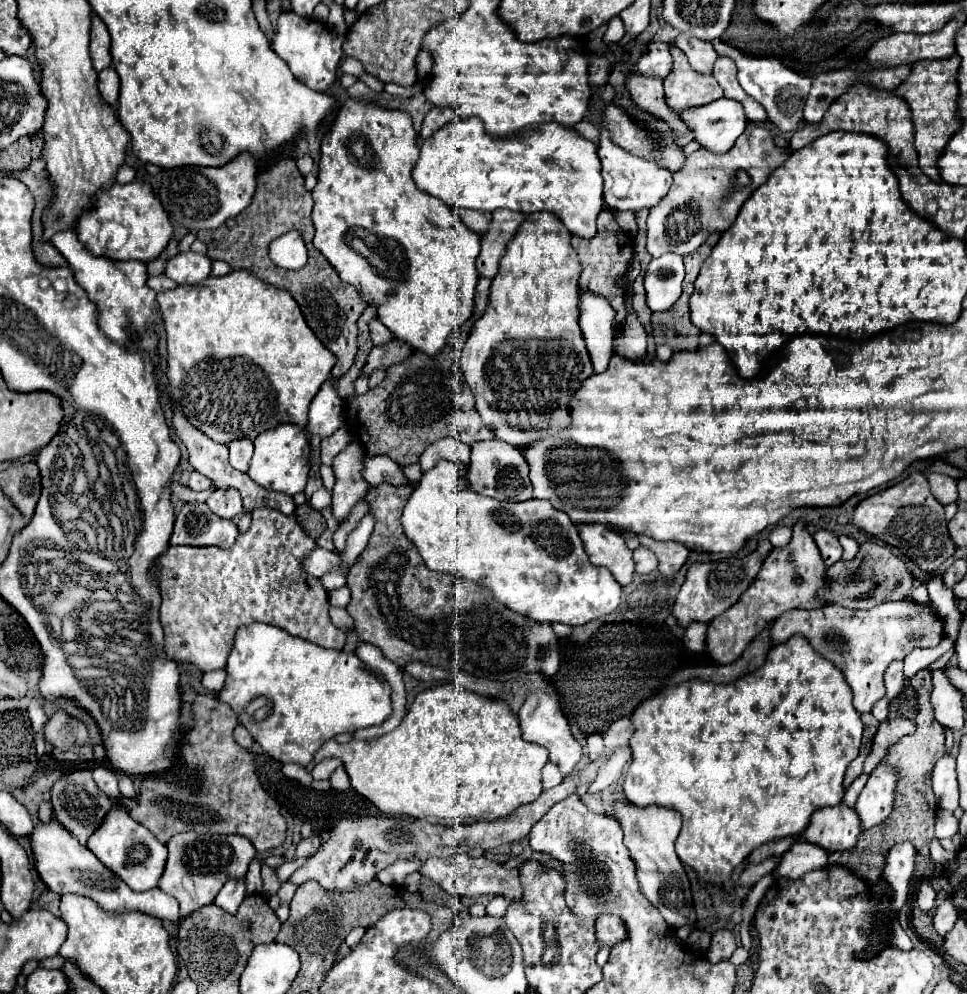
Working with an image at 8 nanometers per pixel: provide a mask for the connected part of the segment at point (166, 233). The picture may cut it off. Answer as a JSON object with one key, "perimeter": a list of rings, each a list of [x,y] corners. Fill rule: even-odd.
{"perimeter":[[[135,180],[131,184],[117,184],[117,186],[113,186],[113,190],[97,192],[93,200],[95,200],[93,210],[83,214],[77,222],[77,238],[81,244],[85,244],[85,248],[93,256],[105,256],[111,260],[139,260],[145,264],[161,256],[161,252],[165,250],[165,246],[169,244],[169,240],[173,236],[173,228],[171,228],[171,222],[161,206],[161,202],[157,200],[157,196],[153,194],[153,188],[147,182]],[[101,218],[103,218],[103,222],[109,222],[109,220],[119,222],[129,230],[129,238],[123,248],[107,250],[107,248],[99,246],[97,234],[103,224]]]}

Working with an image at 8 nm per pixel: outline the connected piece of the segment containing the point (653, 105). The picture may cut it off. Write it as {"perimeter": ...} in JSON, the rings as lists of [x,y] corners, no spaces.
{"perimeter":[[[631,74],[627,78],[625,86],[627,86],[633,102],[639,108],[643,108],[643,110],[659,116],[661,120],[669,122],[677,136],[683,136],[687,132],[685,122],[681,122],[669,110],[669,106],[665,104],[665,98],[663,98],[663,80],[661,78],[649,78],[649,76],[641,76],[641,74]]]}

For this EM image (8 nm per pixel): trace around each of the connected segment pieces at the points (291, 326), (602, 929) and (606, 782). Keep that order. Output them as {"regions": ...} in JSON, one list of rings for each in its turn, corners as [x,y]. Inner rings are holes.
{"regions":[[[[235,270],[221,278],[207,278],[201,286],[177,286],[157,294],[167,334],[167,390],[185,418],[219,444],[239,438],[255,438],[259,432],[291,422],[305,426],[307,410],[333,368],[333,352],[327,350],[307,326],[301,308],[287,290],[257,280],[247,270]]],[[[601,916],[597,920],[595,932],[597,932],[597,944],[601,948],[605,948],[605,946],[611,948],[613,944],[617,944],[625,938],[625,926],[623,926],[621,918],[617,918],[617,916]]],[[[619,748],[598,770],[594,782],[589,786],[589,794],[601,792],[603,788],[616,783],[621,778],[623,768],[629,760],[631,760],[631,750],[629,748]]]]}

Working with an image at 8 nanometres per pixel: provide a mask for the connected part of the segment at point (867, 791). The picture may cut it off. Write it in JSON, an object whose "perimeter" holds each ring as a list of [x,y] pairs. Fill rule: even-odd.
{"perimeter":[[[885,760],[877,764],[877,768],[869,774],[869,780],[855,804],[855,810],[865,830],[881,824],[889,816],[895,802],[897,782],[899,782],[899,768],[887,764]]]}

